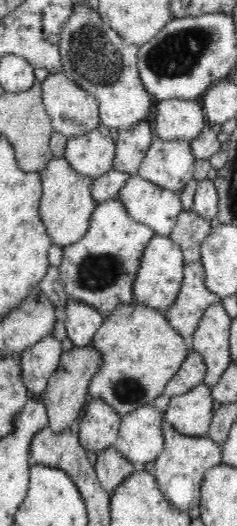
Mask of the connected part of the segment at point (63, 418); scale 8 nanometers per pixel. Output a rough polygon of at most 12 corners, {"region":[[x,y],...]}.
{"region":[[91,344],[62,355],[41,394],[48,427],[77,419],[101,353]]}

